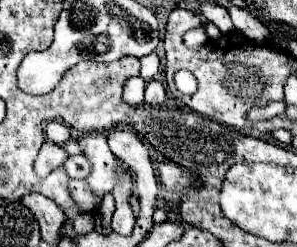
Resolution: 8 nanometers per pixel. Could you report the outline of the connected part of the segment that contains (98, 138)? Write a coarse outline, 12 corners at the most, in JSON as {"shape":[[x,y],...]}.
{"shape":[[102,132],[78,138],[92,170],[86,178],[102,198],[114,186],[116,156]]}

